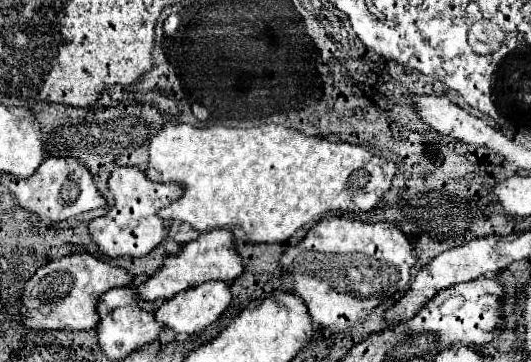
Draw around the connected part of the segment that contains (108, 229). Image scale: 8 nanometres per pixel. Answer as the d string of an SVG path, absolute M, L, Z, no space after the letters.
M118 167L118 169L114 169L110 179L108 179L108 185L110 185L110 191L114 193L114 207L106 215L96 217L90 223L92 239L100 245L100 251L108 257L142 257L142 255L150 253L168 235L164 219L158 217L158 209L168 207L172 201L180 199L182 197L182 187L178 187L176 183L150 181L150 179L146 179L146 173L140 167Z

